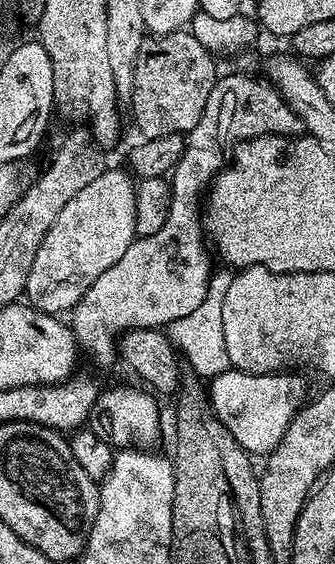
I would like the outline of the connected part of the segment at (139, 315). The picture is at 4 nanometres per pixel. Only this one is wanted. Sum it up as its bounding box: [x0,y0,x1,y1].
[68,75,303,364]

